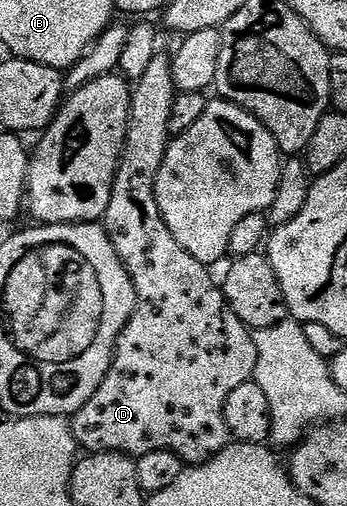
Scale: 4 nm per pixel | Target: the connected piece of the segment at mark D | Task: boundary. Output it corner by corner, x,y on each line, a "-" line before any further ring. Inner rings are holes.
159,54
152,60
141,79
133,85
130,93
130,125
126,131
126,145
122,148
122,158
118,161
118,172
114,176
112,194
104,217
104,227
110,236
112,246
118,257
124,262
124,266
134,283
136,306
132,318
126,323
120,334
118,347
114,353
114,361
104,378
104,382
100,382
100,390
96,390
96,394
92,394
92,398
88,398
86,405
74,413
72,423
74,425
74,437
79,449
85,450
87,453
125,452
127,456
137,458
148,454
152,450
172,450
187,465
193,466
203,464
210,457
220,454
220,450
224,450
226,445
231,443
232,437
228,426
224,422
224,402
228,402
228,394
232,394
232,390
236,390
239,386
244,386
244,382
254,379
256,342
254,341
254,332
247,328
244,322
240,322
240,318
236,318
232,306
222,293
219,281
217,279
214,281
210,277
211,269
207,265
196,262
196,258
192,258
192,254
188,254
188,250
184,250
184,246
180,246
180,242
176,242
176,238
172,238
172,230
168,230
168,226
160,214
160,206
156,202
156,178
160,174
160,166
164,162
166,151
172,139
170,119
172,118
172,104
175,95
176,89
171,70
171,59
167,55

